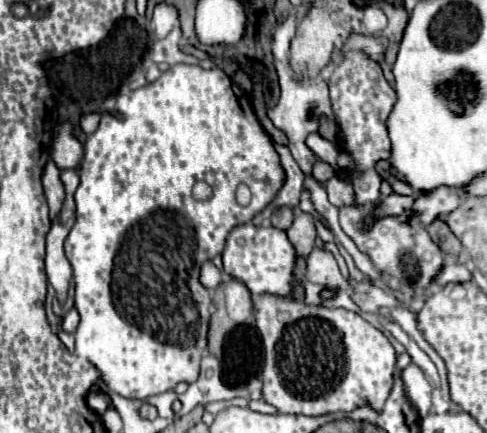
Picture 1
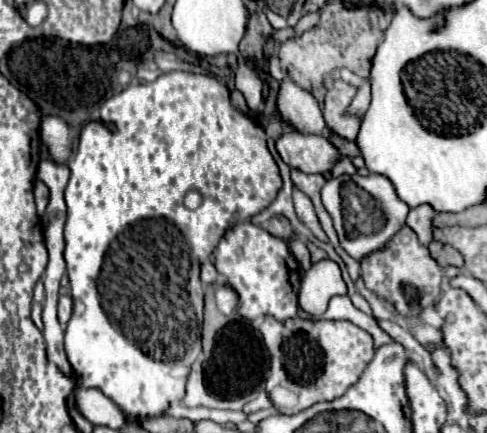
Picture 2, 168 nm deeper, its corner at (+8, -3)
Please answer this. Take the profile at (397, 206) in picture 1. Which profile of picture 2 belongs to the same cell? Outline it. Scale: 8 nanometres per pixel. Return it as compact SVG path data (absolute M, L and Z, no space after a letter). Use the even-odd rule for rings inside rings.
M344 174L338 178L330 178L322 188L322 204L334 222L340 246L354 260L362 260L372 252L384 250L392 236L406 224L406 216L410 210L408 204L398 198L392 182L382 174Z

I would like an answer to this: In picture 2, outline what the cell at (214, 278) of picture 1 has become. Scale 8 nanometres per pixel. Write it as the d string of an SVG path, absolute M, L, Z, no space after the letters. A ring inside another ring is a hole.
M206 260L206 262L202 264L202 274L200 274L200 278L202 278L202 284L206 284L206 286L218 280L218 272L216 272L216 268L214 268L214 264L212 264L210 260Z

